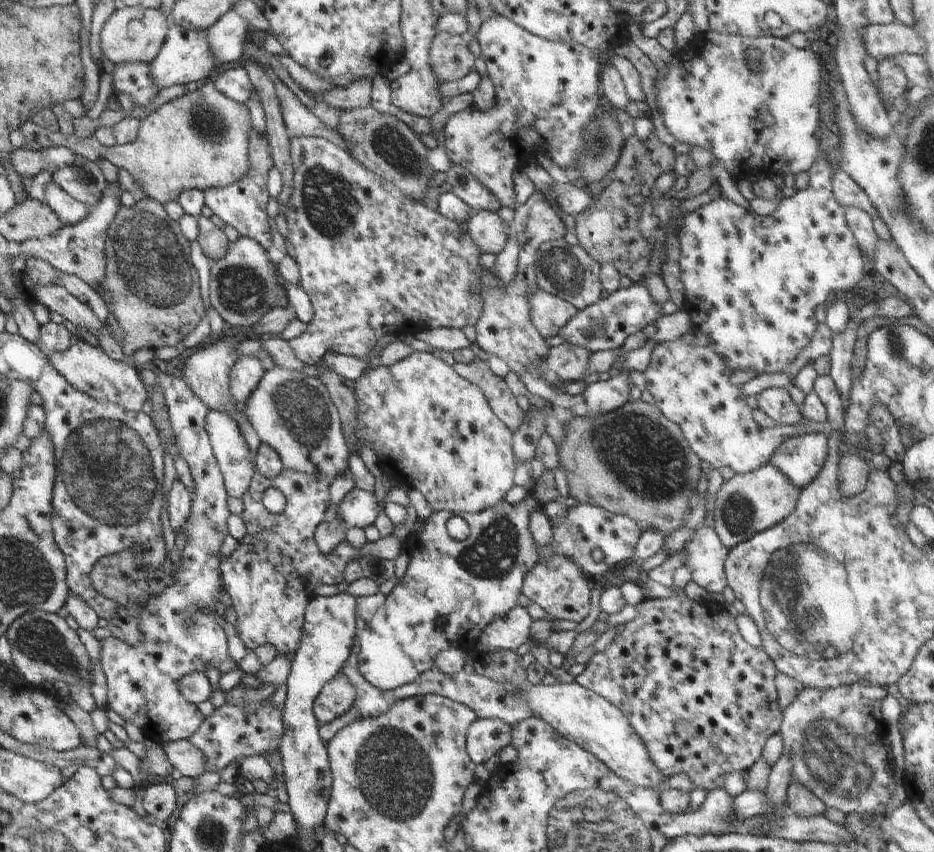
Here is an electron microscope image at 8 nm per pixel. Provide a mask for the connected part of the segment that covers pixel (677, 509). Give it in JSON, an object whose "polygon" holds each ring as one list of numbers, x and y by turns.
{"polygon":[[642,399,630,400,622,408,594,417,576,416,564,426,567,438,558,448,560,466,564,466,570,495,578,503,592,503,614,515,627,516,638,523,640,530,655,529,665,537,684,526,692,510,690,496,702,476,699,456,684,438,681,428,664,416,654,404]]}

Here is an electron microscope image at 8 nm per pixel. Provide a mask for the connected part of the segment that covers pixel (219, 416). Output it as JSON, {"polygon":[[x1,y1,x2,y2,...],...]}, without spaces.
{"polygon":[[209,410,205,419,205,429,209,434,209,441,219,469,223,474,225,489,229,496,240,499,248,490,252,475,256,473,254,471,255,460,252,459,252,452,250,452,248,443,246,443,244,435,242,435,238,423,233,418,230,418,227,414]]}

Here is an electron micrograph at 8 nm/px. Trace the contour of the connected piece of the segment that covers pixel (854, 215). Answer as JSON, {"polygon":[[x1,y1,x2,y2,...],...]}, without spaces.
{"polygon":[[855,206,846,207,844,210,845,221,856,237,859,248,873,260,875,244,879,236,876,234,877,228,874,226,871,216]]}

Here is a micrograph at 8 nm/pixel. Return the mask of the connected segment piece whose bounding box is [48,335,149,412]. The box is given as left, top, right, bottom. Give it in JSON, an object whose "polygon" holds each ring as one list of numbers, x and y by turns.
{"polygon":[[76,335,71,338,71,347,67,351,52,353,48,358,66,382,103,403,111,402,124,410,138,412,149,398,149,388,141,382,139,370,133,364,113,360,102,348,94,348]]}

